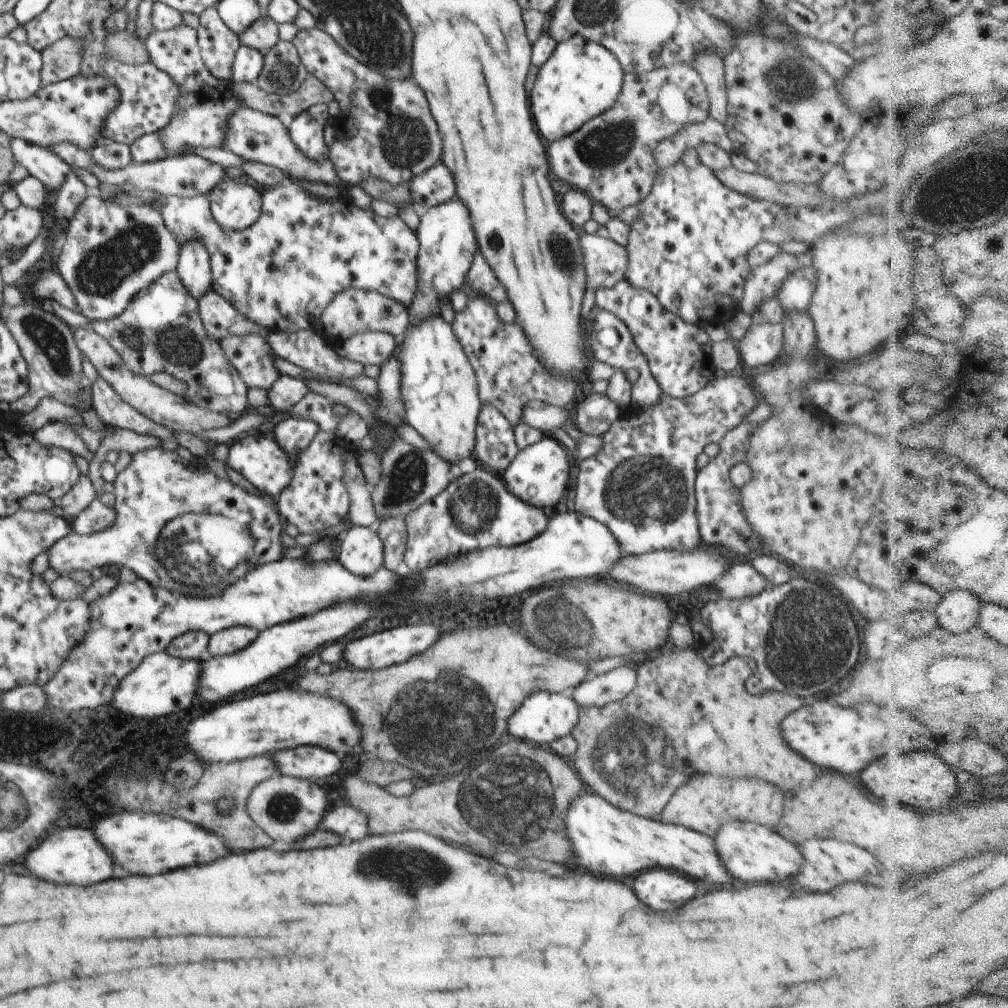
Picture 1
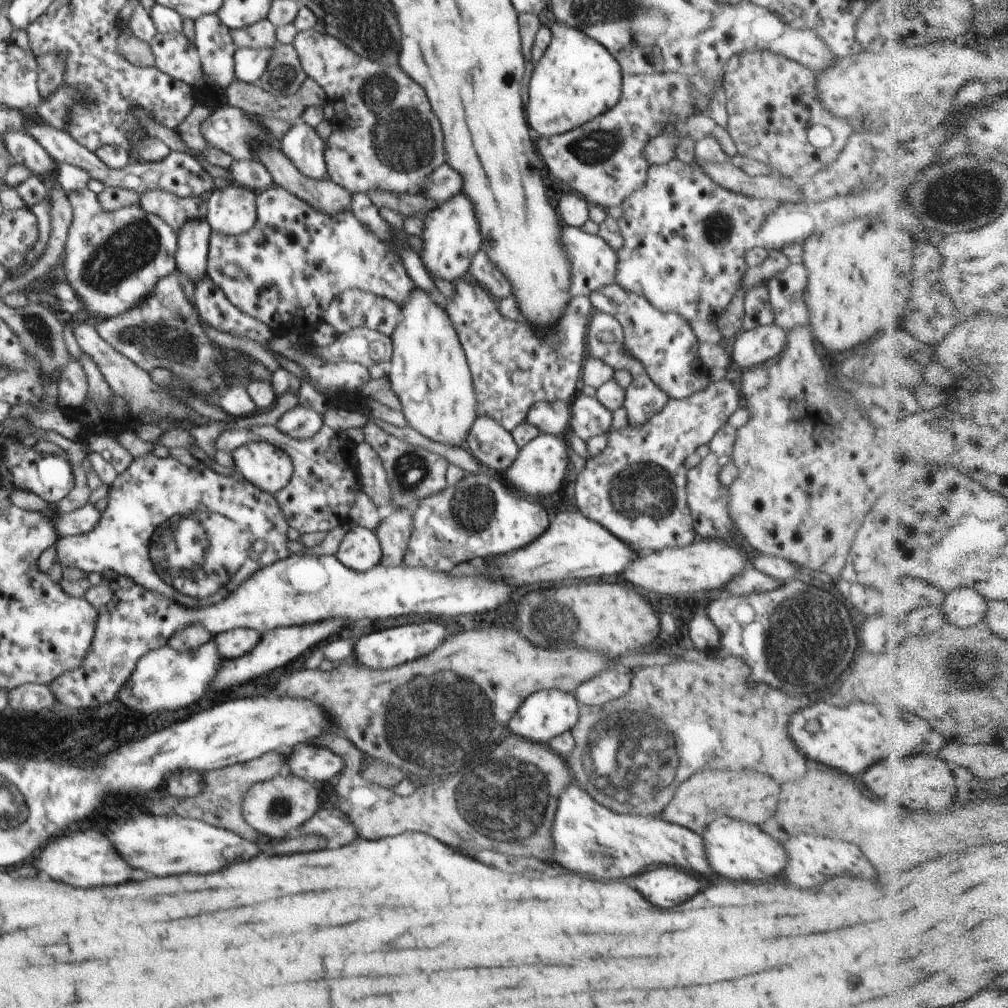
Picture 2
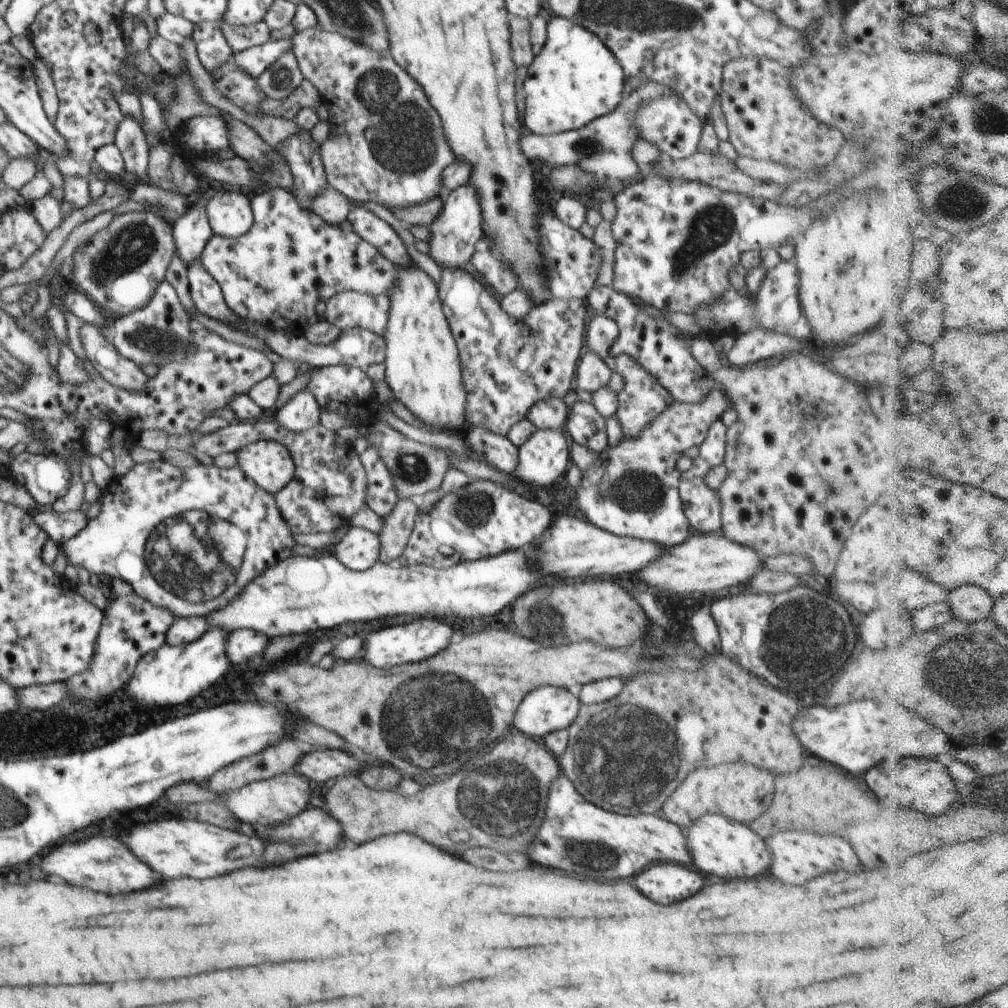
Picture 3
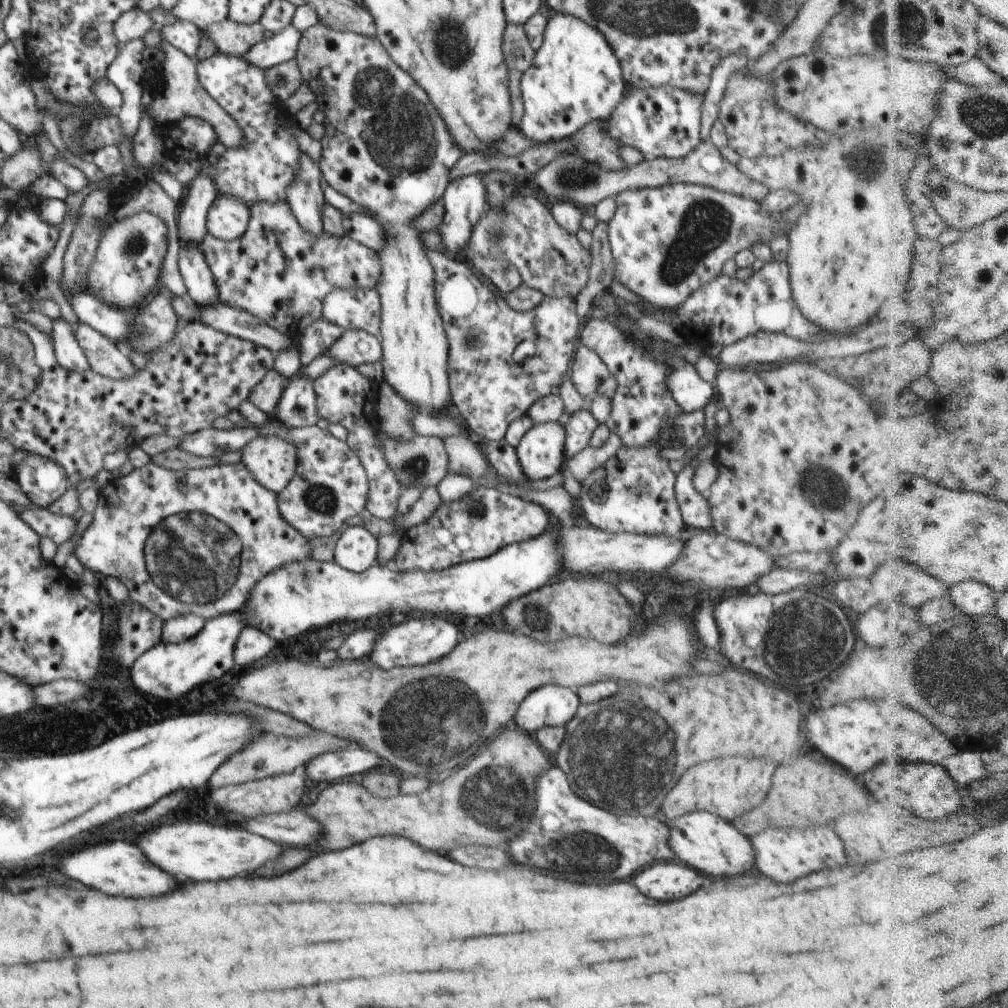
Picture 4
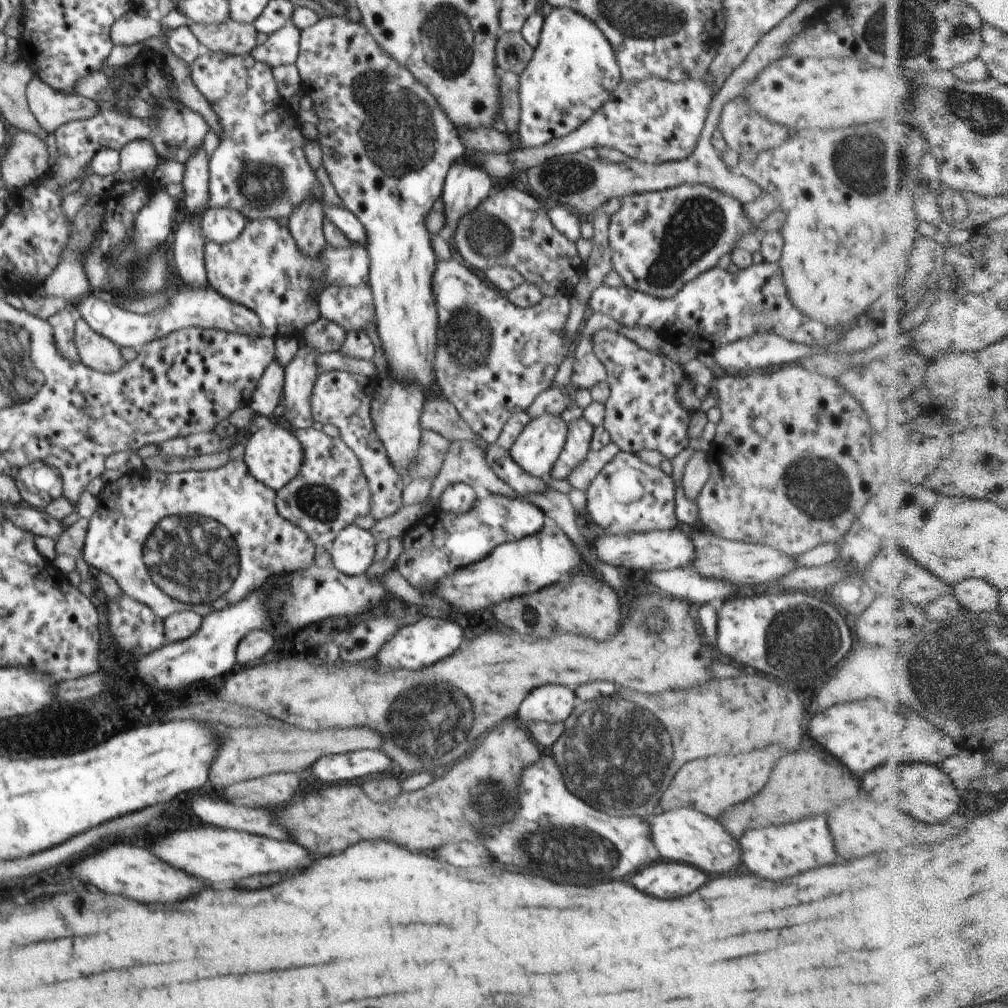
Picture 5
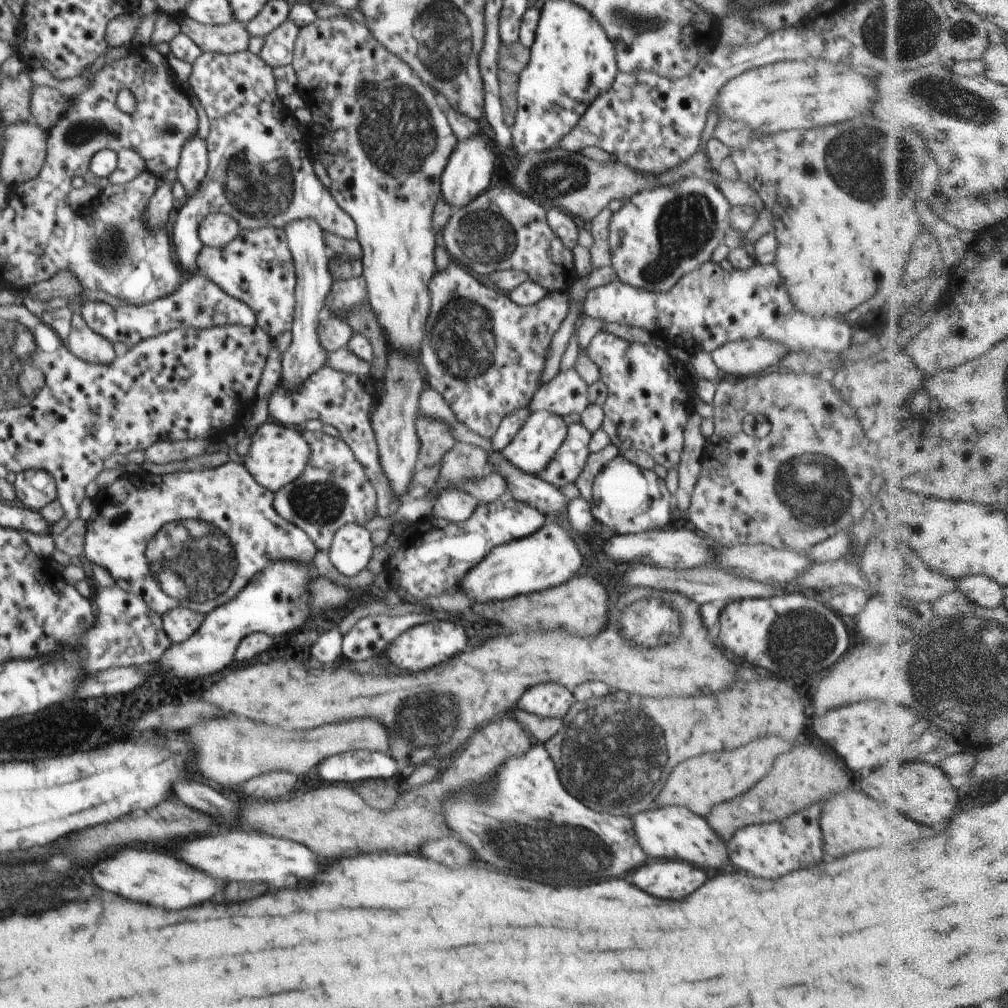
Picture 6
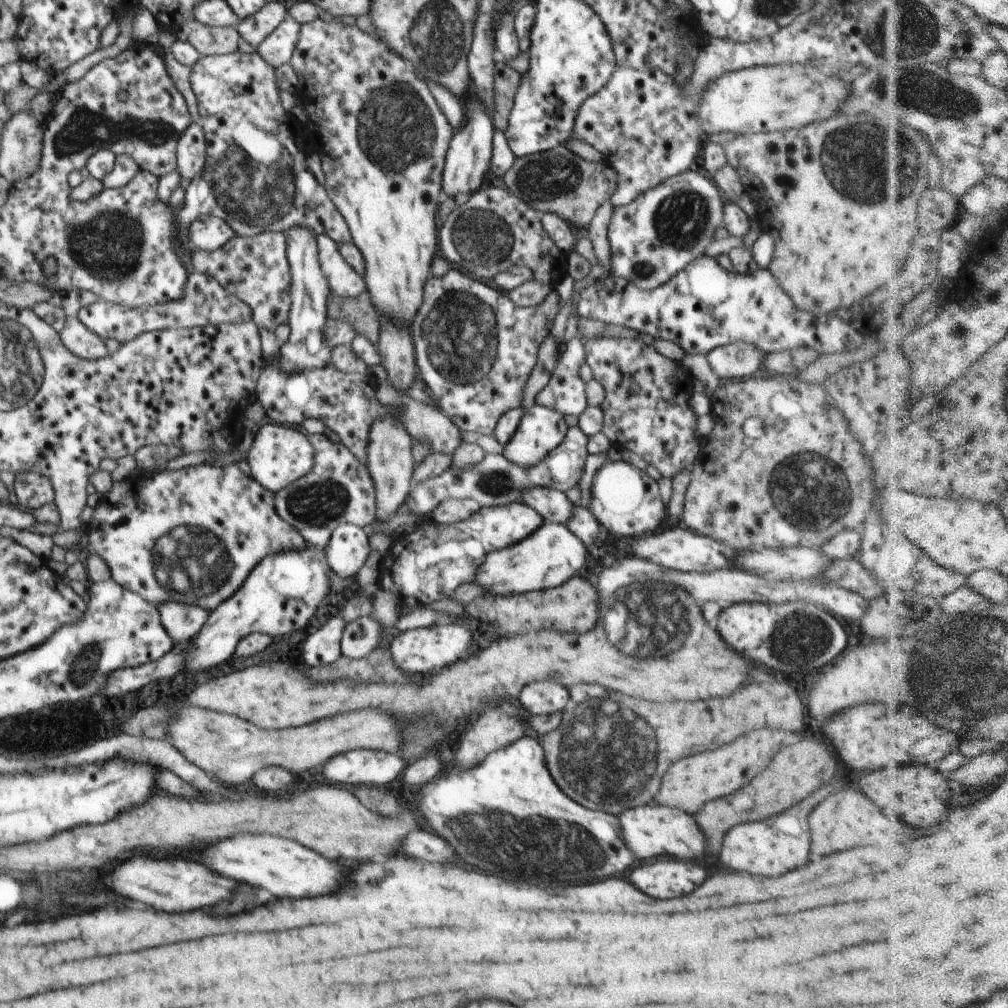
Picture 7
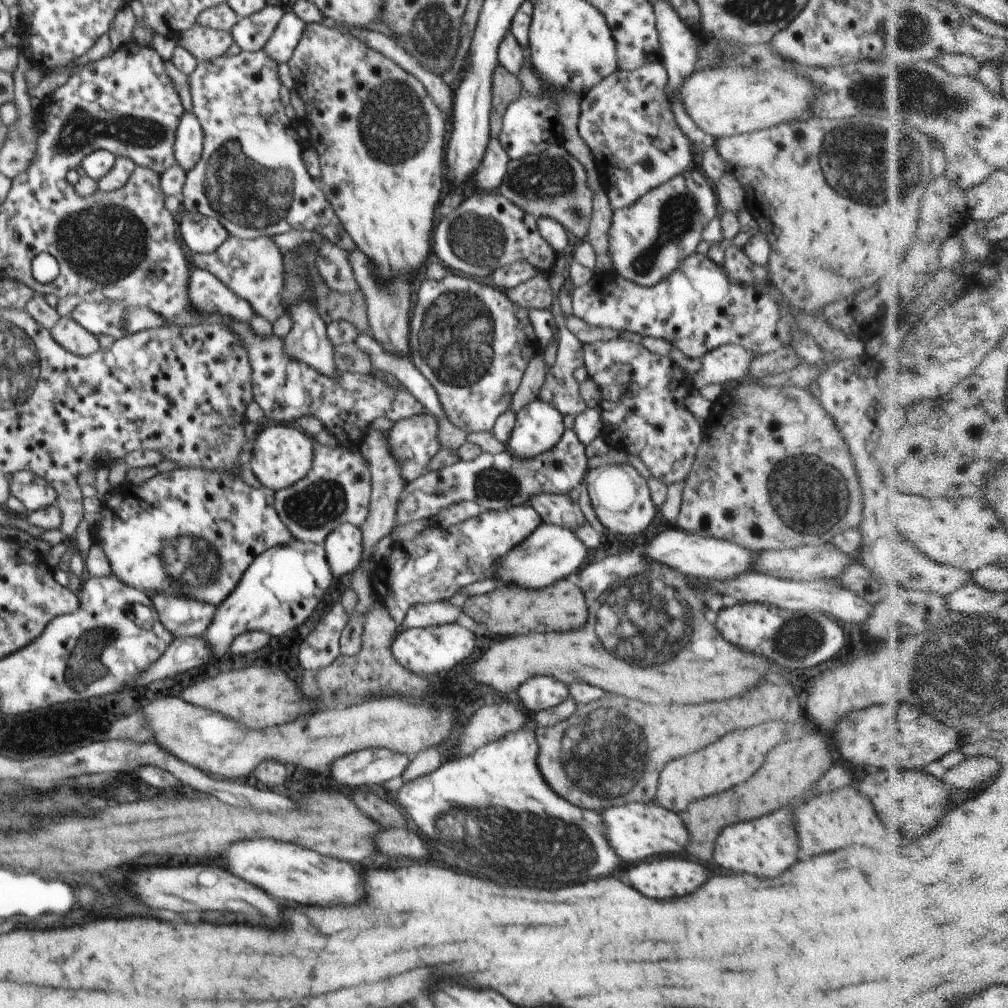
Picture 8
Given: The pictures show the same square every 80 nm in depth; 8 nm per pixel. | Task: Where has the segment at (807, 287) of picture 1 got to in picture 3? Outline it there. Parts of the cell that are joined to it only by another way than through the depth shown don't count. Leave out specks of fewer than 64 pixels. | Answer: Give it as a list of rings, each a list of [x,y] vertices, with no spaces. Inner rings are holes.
[[[781,261],[780,264],[765,270],[762,286],[752,296],[748,294],[748,288],[734,288],[728,286],[722,296],[718,296],[710,304],[702,304],[692,312],[698,327],[710,340],[726,334],[739,337],[756,328],[766,328],[772,332],[778,332],[797,340],[805,340],[812,337],[812,328],[802,314],[800,300],[798,300],[798,268],[792,261]]]

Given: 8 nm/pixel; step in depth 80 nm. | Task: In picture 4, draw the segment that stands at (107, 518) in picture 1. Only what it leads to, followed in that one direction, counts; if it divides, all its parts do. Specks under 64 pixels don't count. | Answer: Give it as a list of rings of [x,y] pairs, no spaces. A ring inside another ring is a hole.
[[[28,506],[19,508],[18,514],[42,538],[51,538],[57,546],[70,540],[77,531],[77,520],[71,516],[52,514],[47,508]]]

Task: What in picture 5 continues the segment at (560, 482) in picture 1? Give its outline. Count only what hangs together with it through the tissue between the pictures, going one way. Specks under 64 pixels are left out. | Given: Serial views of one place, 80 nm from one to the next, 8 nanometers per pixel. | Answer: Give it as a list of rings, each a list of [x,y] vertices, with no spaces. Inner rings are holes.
[[[542,415],[531,419],[509,449],[512,458],[530,476],[551,474],[567,437],[567,422],[562,417]]]

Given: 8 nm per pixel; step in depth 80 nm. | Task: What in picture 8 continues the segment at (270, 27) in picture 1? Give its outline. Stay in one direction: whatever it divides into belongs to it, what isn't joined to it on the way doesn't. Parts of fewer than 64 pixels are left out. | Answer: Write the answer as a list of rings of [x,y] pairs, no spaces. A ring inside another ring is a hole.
[[[197,23],[179,36],[177,46],[182,46],[197,61],[208,61],[223,56],[234,44],[231,32],[222,32]]]

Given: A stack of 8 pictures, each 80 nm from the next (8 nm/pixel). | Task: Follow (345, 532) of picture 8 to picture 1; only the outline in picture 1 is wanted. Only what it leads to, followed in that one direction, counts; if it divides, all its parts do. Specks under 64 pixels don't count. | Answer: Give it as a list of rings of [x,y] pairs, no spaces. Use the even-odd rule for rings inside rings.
[[[353,527],[336,550],[337,560],[357,577],[372,577],[383,566],[384,550],[383,540],[375,528]]]

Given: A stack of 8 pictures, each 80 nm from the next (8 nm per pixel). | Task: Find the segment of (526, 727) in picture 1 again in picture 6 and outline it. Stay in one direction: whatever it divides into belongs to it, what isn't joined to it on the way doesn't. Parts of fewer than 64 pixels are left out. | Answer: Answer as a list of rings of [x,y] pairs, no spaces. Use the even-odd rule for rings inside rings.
[[[540,683],[524,693],[518,709],[539,717],[564,720],[575,702],[575,696],[564,685]]]

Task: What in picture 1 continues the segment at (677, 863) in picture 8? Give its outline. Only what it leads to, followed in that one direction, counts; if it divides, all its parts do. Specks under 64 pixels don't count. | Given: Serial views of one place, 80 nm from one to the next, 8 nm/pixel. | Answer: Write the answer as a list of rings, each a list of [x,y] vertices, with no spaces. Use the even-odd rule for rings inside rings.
[[[655,868],[642,871],[632,882],[642,904],[654,910],[674,910],[696,896],[696,884],[682,873]]]

